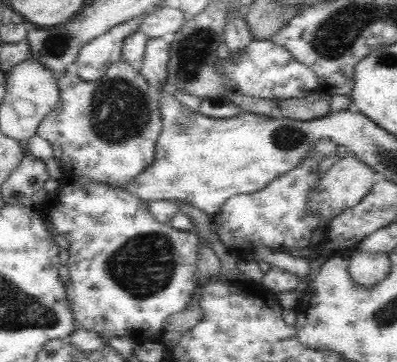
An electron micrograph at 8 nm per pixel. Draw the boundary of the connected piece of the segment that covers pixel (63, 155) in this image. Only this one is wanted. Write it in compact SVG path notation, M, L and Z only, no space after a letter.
M124 59L110 65L105 74L94 82L84 82L77 74L66 72L56 76L56 86L59 92L58 104L42 119L37 135L50 143L53 160L59 162L65 172L121 187L150 166L163 128L160 100L158 94L150 90L146 79Z

